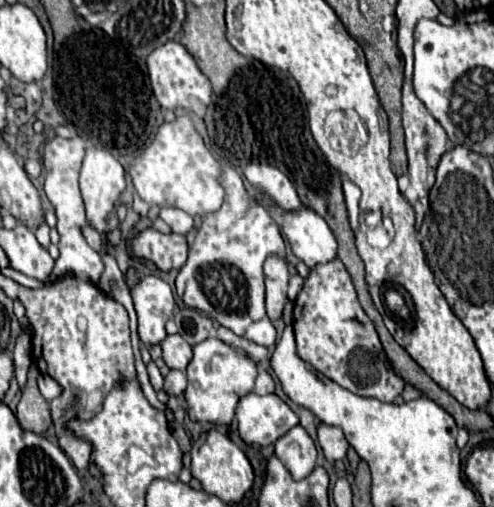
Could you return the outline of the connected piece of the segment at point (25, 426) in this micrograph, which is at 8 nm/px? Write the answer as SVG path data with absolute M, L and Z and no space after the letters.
M36 368L30 370L30 378L22 390L22 398L18 402L18 410L16 410L16 418L22 430L30 430L36 434L44 434L52 420L50 420L50 408L48 402L44 400L44 396L38 392L36 386Z

